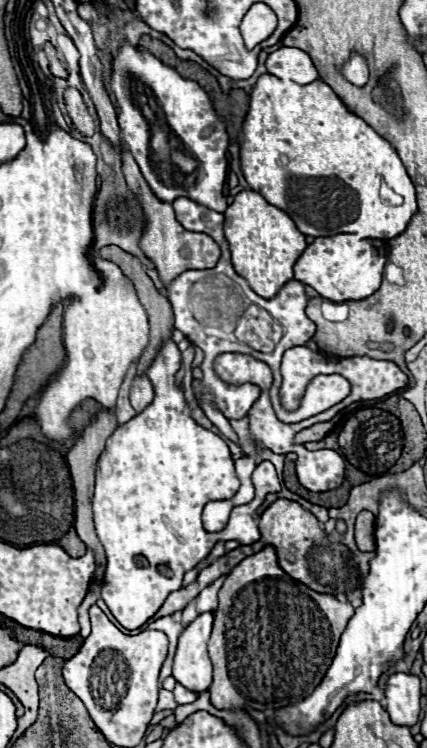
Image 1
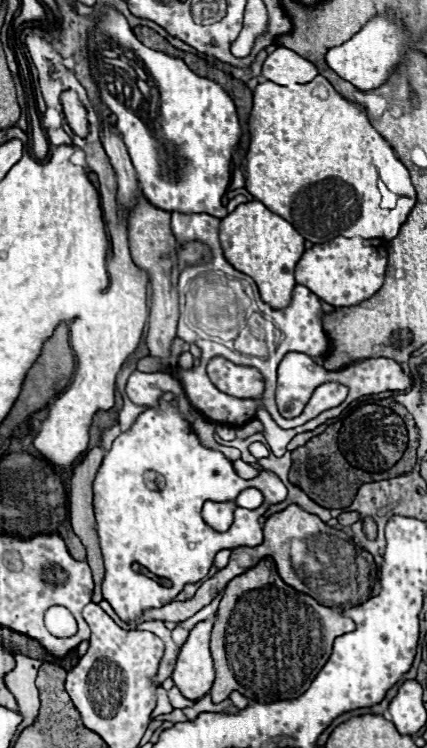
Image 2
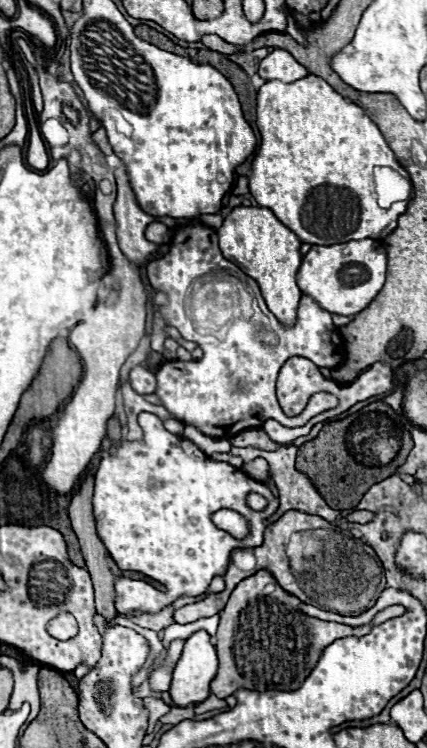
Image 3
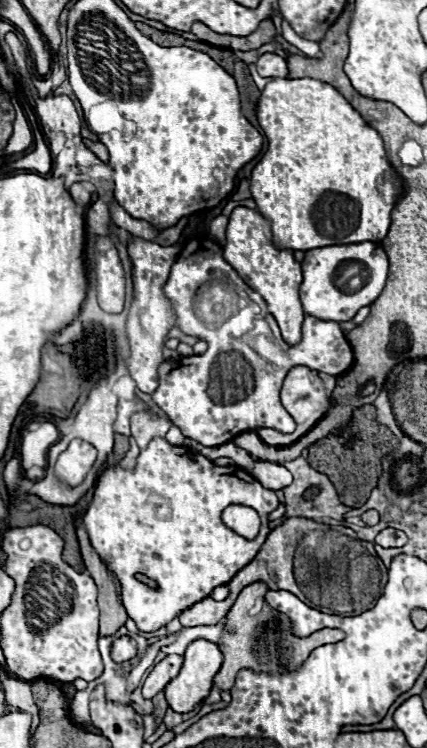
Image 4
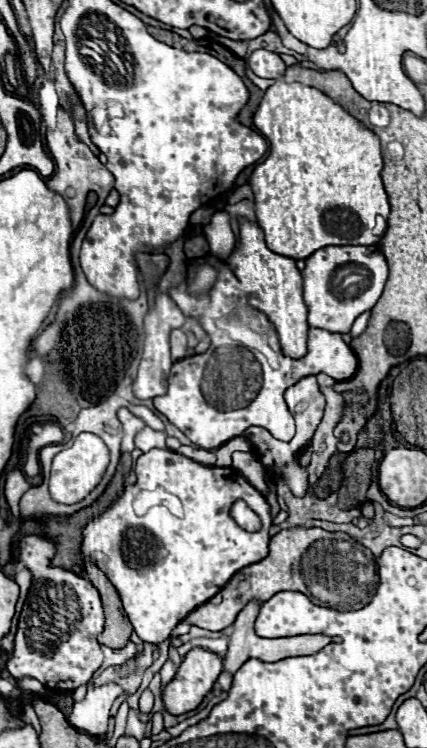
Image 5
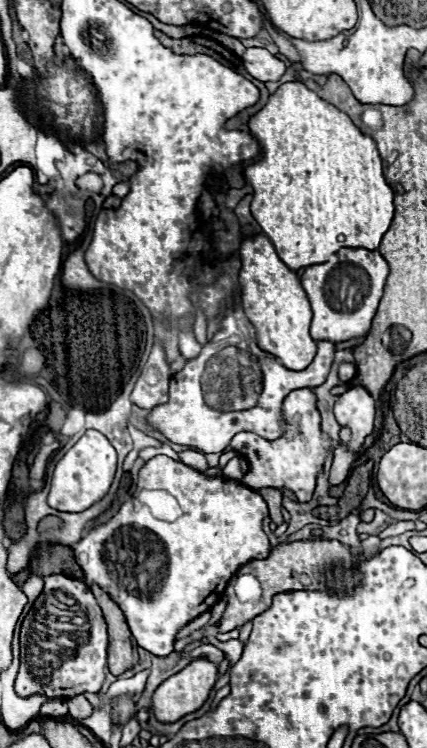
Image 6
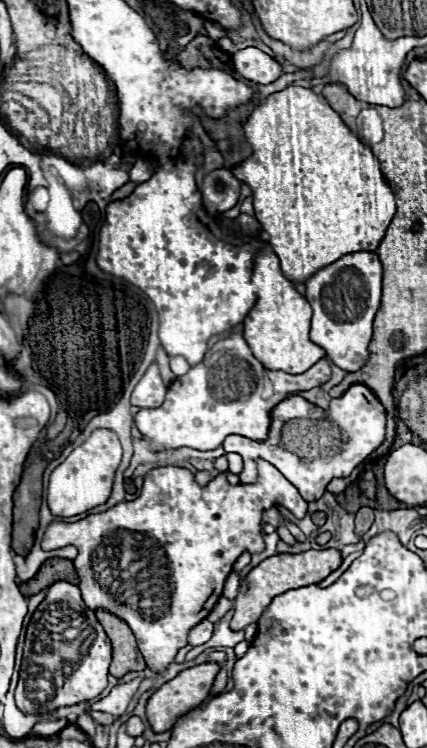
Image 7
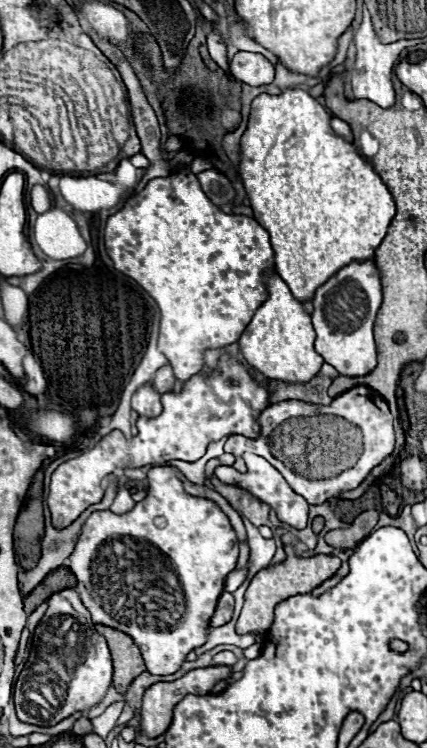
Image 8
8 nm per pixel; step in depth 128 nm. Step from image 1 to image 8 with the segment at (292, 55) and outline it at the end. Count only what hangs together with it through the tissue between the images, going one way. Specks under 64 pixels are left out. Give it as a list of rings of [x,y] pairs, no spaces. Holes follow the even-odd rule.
[[[236,52],[230,60],[230,72],[236,80],[250,86],[264,86],[274,80],[274,64],[256,52]]]

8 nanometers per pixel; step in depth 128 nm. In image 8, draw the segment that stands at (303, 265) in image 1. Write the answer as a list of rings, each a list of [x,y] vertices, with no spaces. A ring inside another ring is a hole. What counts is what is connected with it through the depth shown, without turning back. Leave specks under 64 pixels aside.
[[[372,260],[350,262],[330,276],[312,298],[312,324],[316,330],[314,348],[322,358],[344,376],[370,374],[376,366],[376,344],[372,326],[382,304],[380,272]]]

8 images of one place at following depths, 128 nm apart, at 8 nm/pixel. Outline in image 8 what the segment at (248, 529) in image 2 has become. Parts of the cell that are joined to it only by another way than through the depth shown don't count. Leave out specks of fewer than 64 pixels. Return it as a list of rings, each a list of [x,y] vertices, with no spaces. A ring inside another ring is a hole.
[[[254,454],[254,466],[252,466],[252,470],[246,472],[246,474],[240,474],[240,472],[234,470],[232,466],[219,466],[214,471],[214,474],[222,484],[238,486],[238,488],[242,488],[242,490],[254,494],[256,500],[260,500],[260,502],[272,506],[272,510],[278,514],[278,518],[280,518],[282,522],[290,524],[292,528],[302,530],[302,528],[306,526],[306,522],[308,522],[308,506],[310,506],[310,504],[308,504],[300,494],[296,494],[296,492],[288,486],[288,482],[282,478],[282,474],[278,474],[278,470],[274,470],[274,466],[270,466],[262,456],[256,456],[256,454]],[[158,466],[148,472],[146,498],[130,512],[114,514],[102,510],[90,514],[70,558],[70,570],[78,580],[76,592],[80,592],[82,604],[90,610],[94,624],[114,626],[130,634],[142,650],[148,672],[164,676],[178,672],[186,654],[206,642],[208,622],[224,592],[226,576],[236,568],[238,550],[236,532],[222,508],[208,498],[186,494],[176,470],[172,466]]]

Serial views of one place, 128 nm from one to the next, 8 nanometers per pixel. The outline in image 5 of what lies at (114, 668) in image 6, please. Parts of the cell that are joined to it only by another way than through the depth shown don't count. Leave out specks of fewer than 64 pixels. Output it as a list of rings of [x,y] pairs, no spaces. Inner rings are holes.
[[[86,562],[86,574],[90,578],[90,582],[98,588],[100,596],[102,596],[102,604],[104,604],[104,612],[106,612],[106,624],[104,624],[104,632],[98,636],[98,642],[110,648],[122,648],[126,646],[130,632],[132,632],[132,624],[128,620],[128,616],[122,610],[122,602],[120,596],[116,592],[116,588],[112,586],[112,582],[106,578],[106,574],[96,568],[92,562]]]

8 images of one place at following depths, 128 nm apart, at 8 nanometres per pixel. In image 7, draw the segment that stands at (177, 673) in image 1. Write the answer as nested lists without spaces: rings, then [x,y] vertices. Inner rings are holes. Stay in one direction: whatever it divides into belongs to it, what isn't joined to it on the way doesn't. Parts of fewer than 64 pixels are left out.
[[[198,664],[194,668],[188,668],[184,672],[180,672],[176,678],[172,678],[170,682],[166,682],[164,686],[160,686],[148,700],[148,706],[146,706],[146,716],[148,716],[148,722],[152,726],[154,732],[164,732],[164,730],[170,730],[176,720],[184,714],[188,714],[190,710],[198,708],[210,694],[210,688],[214,684],[214,678],[218,674],[220,666],[218,664]]]

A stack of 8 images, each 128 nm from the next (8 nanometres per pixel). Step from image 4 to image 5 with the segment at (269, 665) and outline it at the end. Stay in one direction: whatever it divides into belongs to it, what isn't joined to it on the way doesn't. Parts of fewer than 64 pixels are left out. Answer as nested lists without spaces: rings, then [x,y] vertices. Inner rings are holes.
[[[252,600],[238,612],[236,622],[232,624],[234,632],[228,638],[228,652],[224,656],[224,672],[234,674],[250,658],[258,658],[262,662],[278,662],[278,660],[290,658],[290,656],[310,656],[334,640],[334,638],[324,636],[324,634],[304,634],[304,636],[294,636],[294,638],[260,638],[254,632],[254,620],[258,616],[258,610],[260,610],[260,602]]]

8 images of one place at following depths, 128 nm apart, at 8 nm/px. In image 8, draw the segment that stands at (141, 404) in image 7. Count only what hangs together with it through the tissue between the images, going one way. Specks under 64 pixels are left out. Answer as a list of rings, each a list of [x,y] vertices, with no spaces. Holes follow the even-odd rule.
[[[148,382],[144,386],[140,386],[134,396],[132,396],[132,408],[138,414],[146,414],[146,416],[154,416],[162,412],[162,404],[160,404],[160,394],[156,392],[154,384]]]

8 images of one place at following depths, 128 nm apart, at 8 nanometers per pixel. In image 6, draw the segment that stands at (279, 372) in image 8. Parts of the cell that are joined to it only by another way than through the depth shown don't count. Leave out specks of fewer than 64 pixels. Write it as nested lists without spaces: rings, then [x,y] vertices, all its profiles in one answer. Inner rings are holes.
[[[252,236],[242,242],[238,250],[242,268],[238,282],[242,286],[240,302],[244,314],[256,328],[256,342],[262,350],[274,354],[286,368],[304,370],[314,360],[314,340],[310,338],[310,302],[296,276],[276,254],[272,242],[266,236]]]

